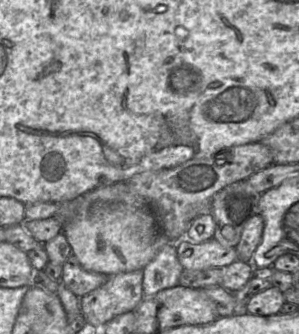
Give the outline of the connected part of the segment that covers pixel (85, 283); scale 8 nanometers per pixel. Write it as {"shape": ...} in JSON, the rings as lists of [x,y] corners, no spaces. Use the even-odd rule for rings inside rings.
{"shape":[[[73,254],[63,264],[63,273],[60,279],[70,291],[79,298],[102,286],[108,275],[84,269]]]}

